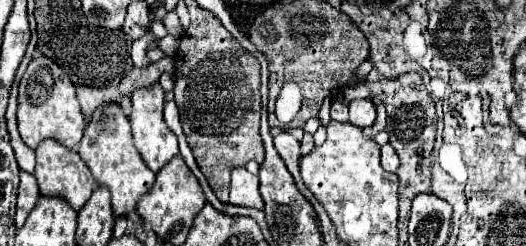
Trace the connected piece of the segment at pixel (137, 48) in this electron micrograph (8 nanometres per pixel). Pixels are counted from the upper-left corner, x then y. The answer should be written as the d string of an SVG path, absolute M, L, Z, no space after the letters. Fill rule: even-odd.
M148 31L148 35L144 35L144 39L138 39L138 41L134 41L134 45L132 45L132 51L130 51L130 57L132 57L132 61L134 61L134 65L136 67L148 67L150 65L150 61L148 61L148 57L146 57L146 47L150 45L154 41L154 35Z

